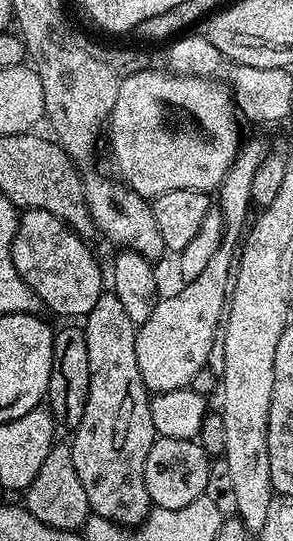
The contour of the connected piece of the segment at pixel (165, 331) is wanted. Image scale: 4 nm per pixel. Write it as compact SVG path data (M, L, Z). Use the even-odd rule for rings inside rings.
M251 141L242 146L231 170L219 184L217 208L223 217L223 238L221 247L211 256L197 279L180 284L180 289L172 297L164 296L153 307L153 315L138 326L135 335L137 347L137 367L145 387L152 393L177 391L190 386L197 371L208 368L211 348L216 348L221 333L221 322L229 300L229 286L233 281L233 270L237 264L237 250L248 224L247 212L253 209L251 188L257 167L267 158L269 146L263 141Z

